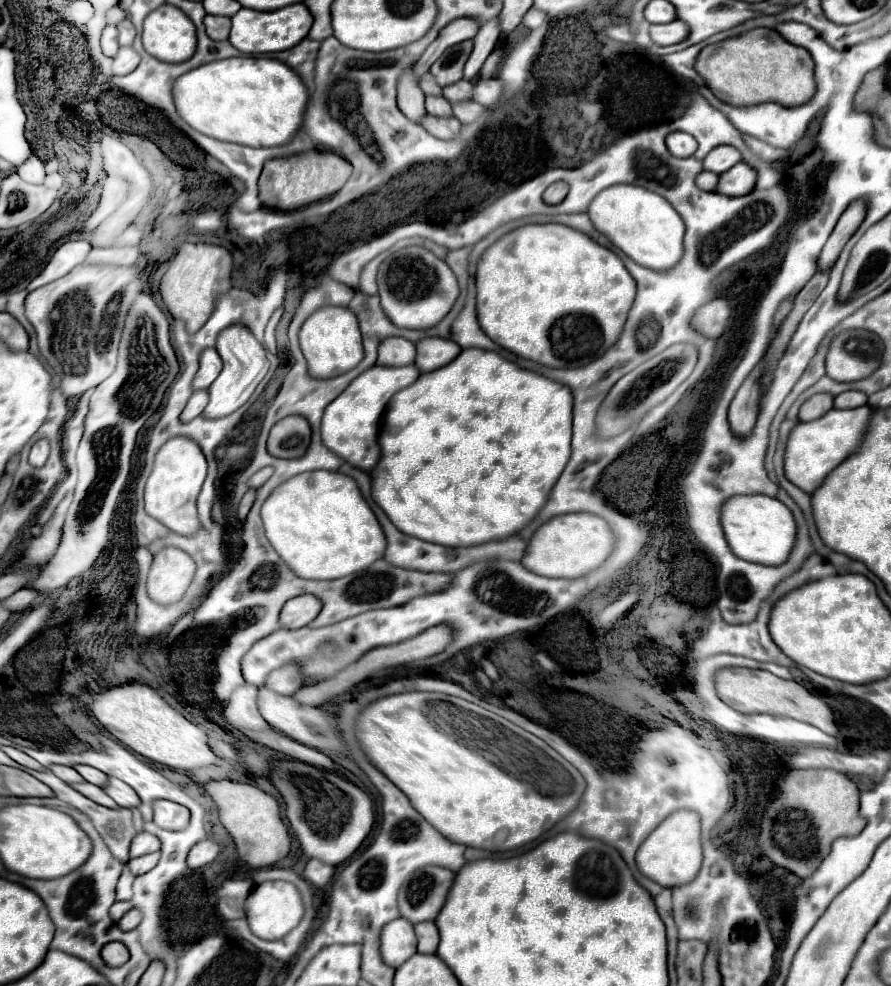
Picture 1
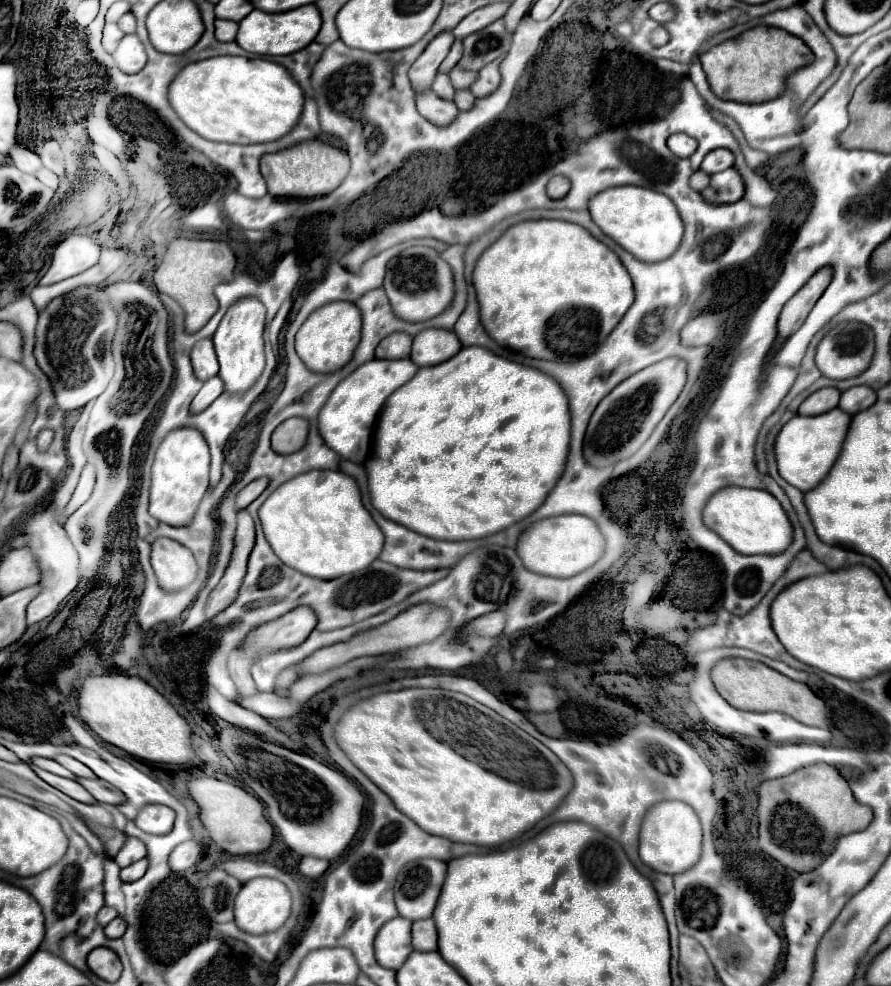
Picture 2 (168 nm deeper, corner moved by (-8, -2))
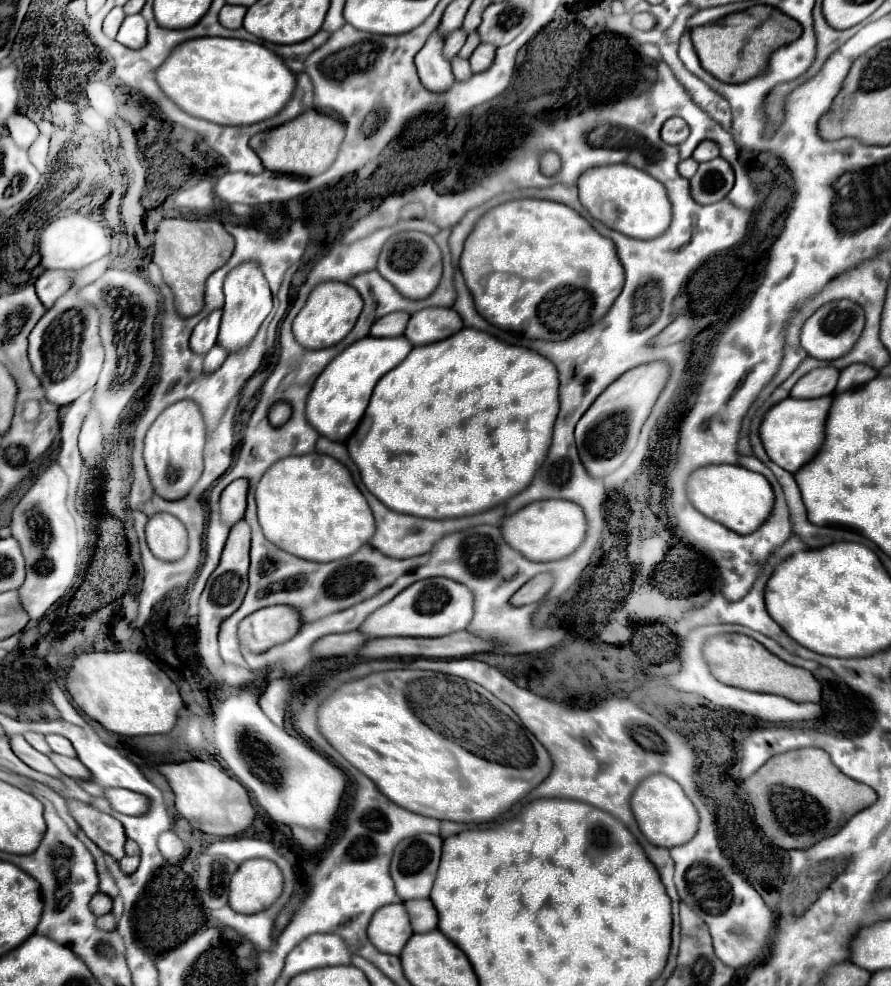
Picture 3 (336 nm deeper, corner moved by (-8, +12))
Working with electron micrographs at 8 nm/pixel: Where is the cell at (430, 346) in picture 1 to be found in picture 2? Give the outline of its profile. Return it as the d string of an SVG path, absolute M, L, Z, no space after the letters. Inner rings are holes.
M428 328L414 336L410 360L416 366L436 366L450 360L460 348L462 344L452 330Z

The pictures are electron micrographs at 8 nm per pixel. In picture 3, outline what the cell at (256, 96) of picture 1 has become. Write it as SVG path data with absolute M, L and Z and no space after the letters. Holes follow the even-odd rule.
M194 38L176 46L166 62L156 70L156 80L162 92L184 112L222 126L228 126L226 122L238 122L232 126L248 126L276 116L290 102L296 88L296 76L286 68L278 54L262 44L236 38Z

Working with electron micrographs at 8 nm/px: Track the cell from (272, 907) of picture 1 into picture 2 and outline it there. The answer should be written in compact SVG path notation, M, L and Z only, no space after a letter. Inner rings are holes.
M254 878L254 880L248 880L246 884L242 884L242 888L236 896L234 920L236 920L236 926L248 934L268 934L286 922L286 918L290 916L290 908L292 908L290 892L280 880Z

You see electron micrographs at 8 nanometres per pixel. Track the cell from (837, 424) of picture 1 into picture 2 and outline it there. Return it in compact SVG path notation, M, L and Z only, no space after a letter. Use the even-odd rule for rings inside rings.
M840 408L818 416L794 416L788 420L776 436L774 454L780 476L792 484L794 488L808 492L808 488L820 484L832 468L832 460L836 460L836 452L840 452L840 440L844 440L844 428L848 428L848 414Z

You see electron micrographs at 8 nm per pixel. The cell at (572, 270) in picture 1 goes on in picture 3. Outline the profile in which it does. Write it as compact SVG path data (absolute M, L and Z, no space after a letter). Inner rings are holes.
M526 198L526 200L512 200L512 202L504 202L492 210L488 210L478 224L474 226L474 230L470 232L466 244L464 244L464 252L460 258L460 270L464 274L466 286L474 296L476 302L476 310L480 316L484 316L490 324L502 328L502 330L512 330L512 332L520 332L528 338L538 338L538 340L566 340L568 336L572 336L578 328L586 328L590 324L596 324L612 306L612 302L620 296L620 290L624 286L624 268L620 266L620 260L616 258L616 246L612 246L612 240L604 238L602 234L598 234L590 222L586 218L582 218L576 210L572 210L570 206L564 206L560 202L550 202L550 200L534 200L534 198Z

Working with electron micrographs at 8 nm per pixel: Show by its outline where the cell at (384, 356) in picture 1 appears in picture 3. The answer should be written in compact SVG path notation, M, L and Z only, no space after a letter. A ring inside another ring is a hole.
M392 312L392 314L380 318L372 326L370 336L374 336L374 338L396 338L396 336L402 336L404 330L406 330L408 318L410 318L408 312Z

